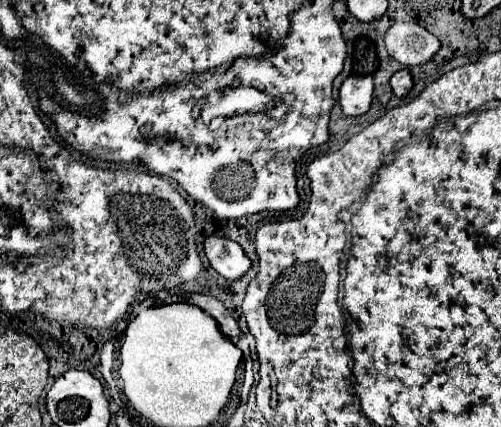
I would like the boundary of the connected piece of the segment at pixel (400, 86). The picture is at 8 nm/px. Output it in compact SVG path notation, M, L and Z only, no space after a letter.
M398 70L398 72L392 76L390 84L392 84L394 94L396 94L398 98L404 98L404 96L412 90L412 76L410 76L408 70Z

